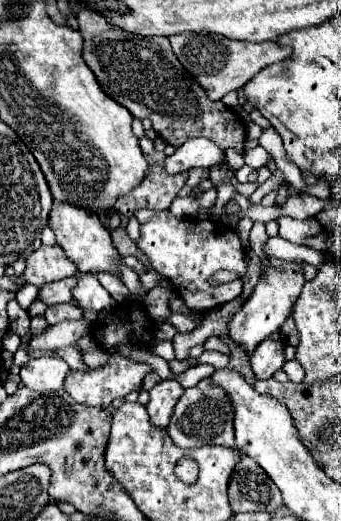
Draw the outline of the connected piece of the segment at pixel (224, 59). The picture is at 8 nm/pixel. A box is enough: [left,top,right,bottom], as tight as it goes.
[169,34,291,100]

